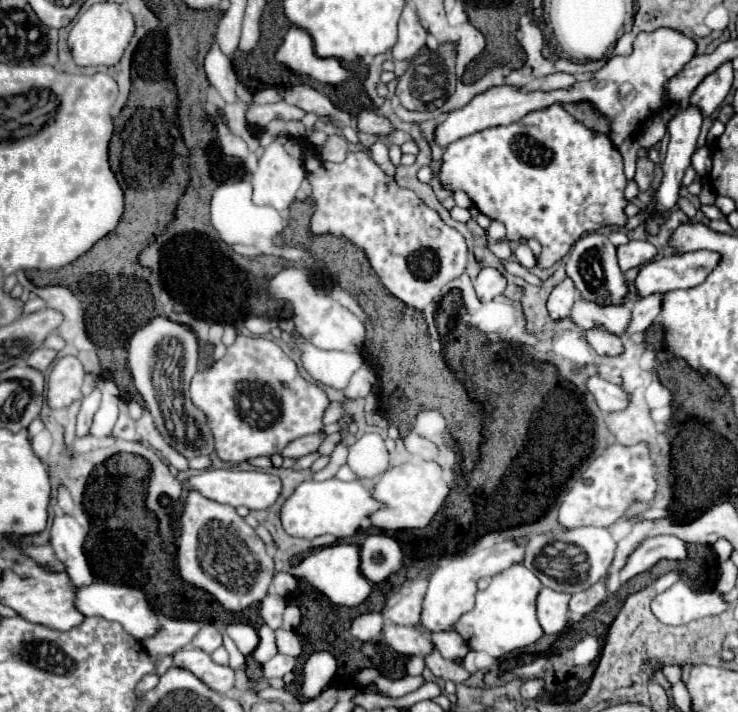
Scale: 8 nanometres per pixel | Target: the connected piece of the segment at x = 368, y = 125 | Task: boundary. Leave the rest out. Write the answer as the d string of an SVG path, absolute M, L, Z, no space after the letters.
M361 110L357 114L357 130L369 132L369 134L375 134L375 136L385 136L387 132L393 130L393 126L389 124L387 118L373 114L371 110Z

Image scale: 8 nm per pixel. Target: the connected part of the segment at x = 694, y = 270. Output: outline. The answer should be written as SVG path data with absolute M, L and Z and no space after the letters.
M687 252L683 256L665 256L641 266L633 284L639 296L665 294L679 288L693 288L707 278L707 272L719 264L715 252Z

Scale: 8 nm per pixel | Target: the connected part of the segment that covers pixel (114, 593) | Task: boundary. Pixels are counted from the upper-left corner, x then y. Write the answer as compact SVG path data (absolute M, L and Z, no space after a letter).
M93 582L89 586L75 586L75 608L83 616L103 616L107 620L115 620L127 628L137 640L147 638L157 630L159 616L147 604L143 592L125 584L109 584L109 582Z

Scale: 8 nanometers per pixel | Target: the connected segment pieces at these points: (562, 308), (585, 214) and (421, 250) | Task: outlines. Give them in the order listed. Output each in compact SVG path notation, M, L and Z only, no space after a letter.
M565 278L559 286L553 288L547 300L547 312L553 320L565 320L569 316L569 310L577 298L577 288L571 278Z
M553 104L543 112L529 112L521 122L487 128L455 140L443 148L437 178L445 190L465 192L481 214L503 222L507 228L507 240L535 238L543 246L537 264L539 268L551 268L559 262L583 234L597 232L603 226L623 228L627 220L627 200L623 198L627 178L623 174L623 158L619 150L613 148L607 136L593 134L559 104Z
M349 152L339 164L319 156L303 156L303 166L315 202L311 232L351 240L365 252L381 284L407 306L421 312L445 284L465 272L465 238L455 228L447 226L413 190L397 186L367 152Z

